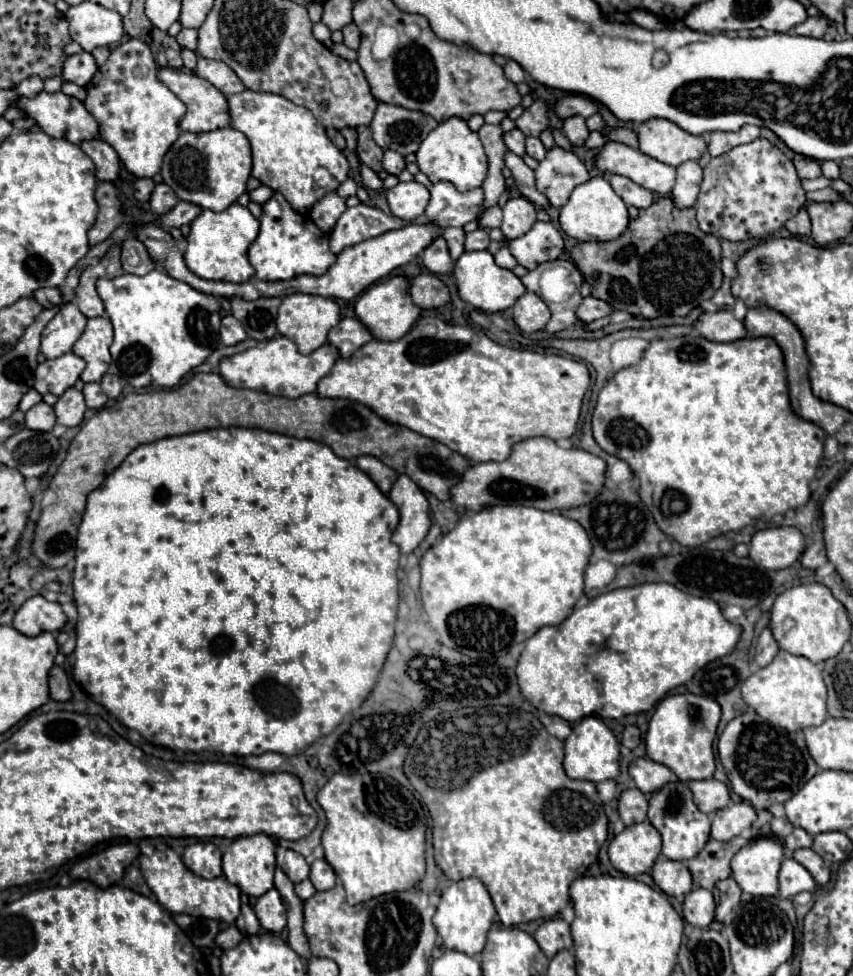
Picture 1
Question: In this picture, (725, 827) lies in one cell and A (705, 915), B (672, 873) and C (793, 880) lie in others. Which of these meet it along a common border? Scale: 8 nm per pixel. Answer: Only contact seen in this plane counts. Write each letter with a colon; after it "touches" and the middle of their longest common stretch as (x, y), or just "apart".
A: apart
B: apart
C: apart

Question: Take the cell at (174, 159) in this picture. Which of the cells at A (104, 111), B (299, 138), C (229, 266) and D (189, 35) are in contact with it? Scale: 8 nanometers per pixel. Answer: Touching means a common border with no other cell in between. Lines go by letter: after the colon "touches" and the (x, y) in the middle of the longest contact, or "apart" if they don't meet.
A: touches (167, 151)
B: touches (249, 145)
C: touches (219, 211)
D: apart

